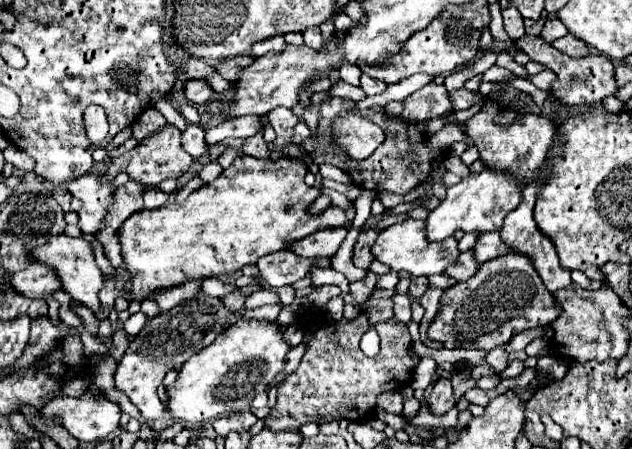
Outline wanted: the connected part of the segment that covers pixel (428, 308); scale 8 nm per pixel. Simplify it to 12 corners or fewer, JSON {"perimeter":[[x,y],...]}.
{"perimeter":[[429,287],[419,303],[425,309],[419,323],[421,341],[433,319],[433,307],[439,305],[443,289]]}

